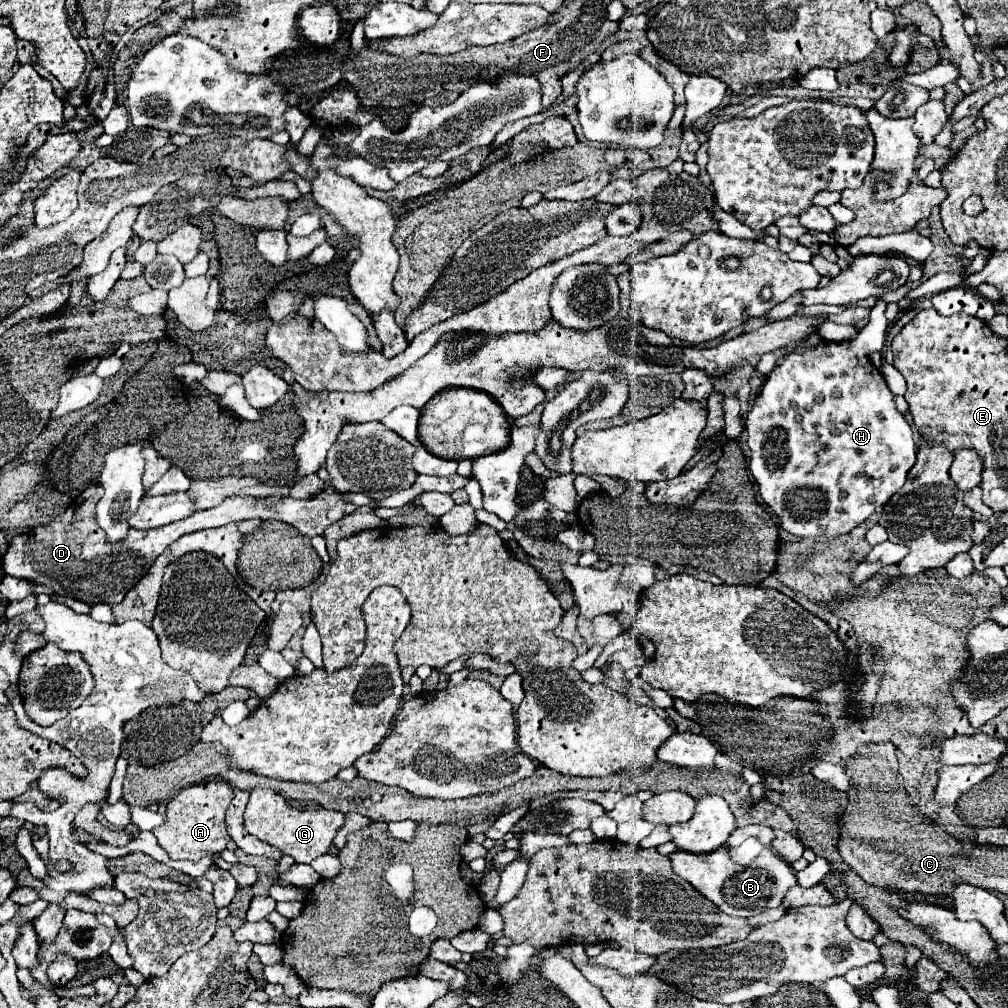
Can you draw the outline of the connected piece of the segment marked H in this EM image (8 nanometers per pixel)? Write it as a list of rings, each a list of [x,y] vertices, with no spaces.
[[[877,301],[875,307],[871,309],[871,319],[869,323],[859,331],[855,341],[849,341],[845,345],[817,345],[813,349],[809,349],[807,353],[791,353],[785,357],[785,361],[781,365],[777,365],[765,379],[765,385],[761,389],[761,393],[757,395],[757,399],[753,401],[751,411],[747,413],[745,419],[745,427],[749,433],[749,449],[751,449],[751,461],[749,461],[749,471],[755,479],[755,483],[759,485],[759,493],[763,497],[763,501],[771,507],[771,511],[775,513],[775,517],[779,519],[779,525],[789,531],[795,537],[813,537],[813,539],[835,539],[839,535],[849,533],[851,529],[855,529],[857,525],[861,525],[863,521],[867,521],[879,507],[883,507],[891,495],[895,495],[907,477],[907,471],[913,467],[915,463],[915,439],[913,439],[913,431],[909,421],[897,411],[895,403],[893,403],[893,395],[883,379],[883,375],[879,373],[877,367],[873,367],[871,363],[871,353],[881,351],[885,345],[885,335],[887,335],[887,319],[885,319],[885,309],[887,303],[885,301]]]

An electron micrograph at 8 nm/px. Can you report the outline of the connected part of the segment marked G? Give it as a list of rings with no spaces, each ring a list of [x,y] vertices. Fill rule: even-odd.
[[[257,789],[257,791],[251,791],[251,797],[245,809],[245,831],[277,847],[285,855],[291,855],[297,863],[311,863],[315,857],[327,853],[337,829],[343,825],[343,819],[345,815],[341,811],[293,809],[285,803],[285,799],[279,793],[271,789]]]

